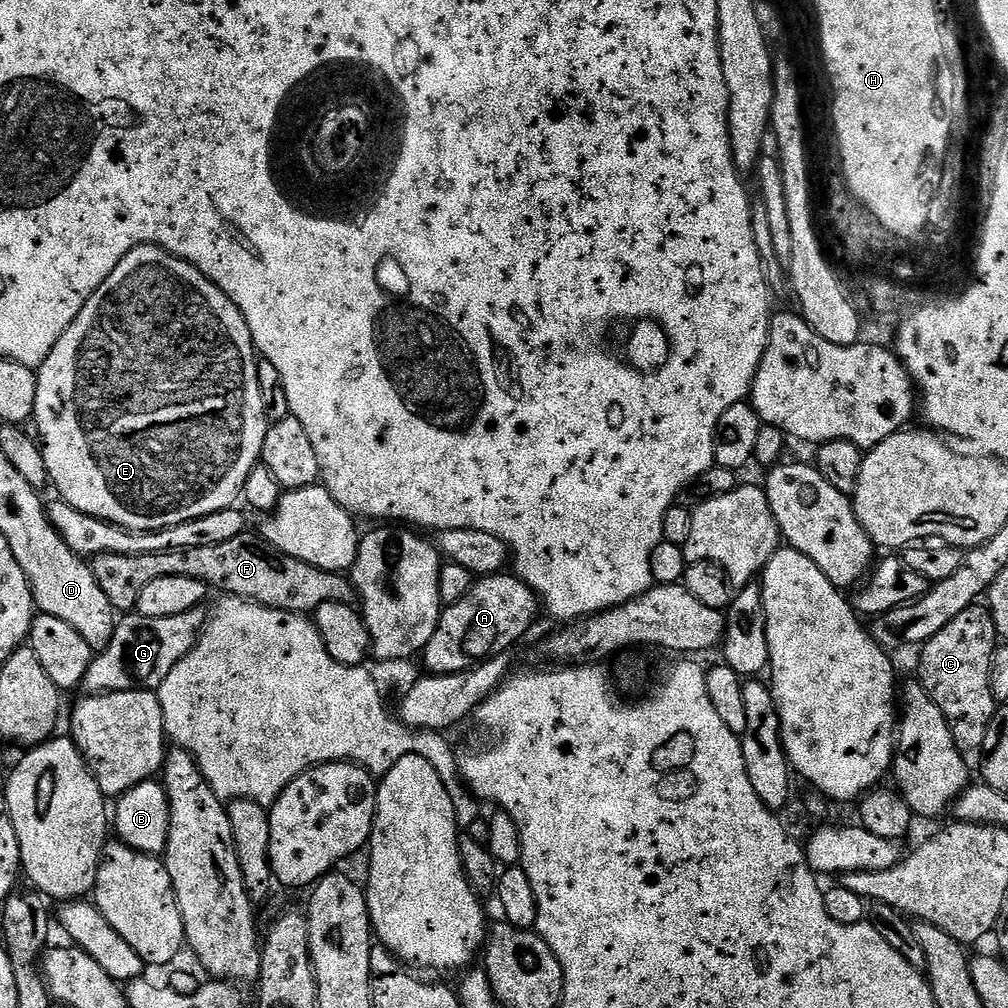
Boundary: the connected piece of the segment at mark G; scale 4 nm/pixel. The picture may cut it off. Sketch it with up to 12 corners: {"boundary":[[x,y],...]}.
{"boundary":[[209,609],[121,615],[83,691],[159,689],[200,640]]}

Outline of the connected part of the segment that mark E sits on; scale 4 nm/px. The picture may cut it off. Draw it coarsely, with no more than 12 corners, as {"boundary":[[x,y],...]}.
{"boundary":[[141,244],[36,373],[51,487],[129,532],[241,499],[238,306]]}

